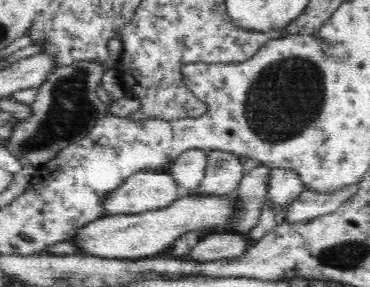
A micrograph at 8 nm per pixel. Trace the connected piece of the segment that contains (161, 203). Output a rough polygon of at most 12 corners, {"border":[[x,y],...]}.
{"border":[[170,172],[129,176],[100,201],[104,216],[166,208],[181,193]]}

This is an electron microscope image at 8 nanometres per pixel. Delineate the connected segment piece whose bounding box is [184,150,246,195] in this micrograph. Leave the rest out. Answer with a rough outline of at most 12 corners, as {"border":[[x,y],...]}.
{"border":[[208,151],[198,188],[184,193],[224,195],[236,191],[246,172],[243,158]]}

